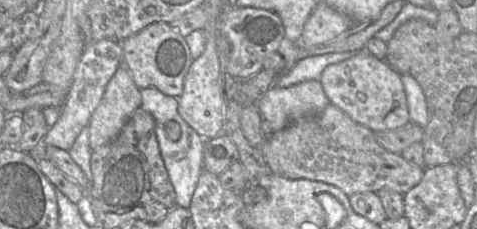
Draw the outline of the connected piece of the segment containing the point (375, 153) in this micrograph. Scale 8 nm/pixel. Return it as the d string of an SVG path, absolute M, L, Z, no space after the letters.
M333 104L273 132L262 147L262 154L273 174L288 179L321 181L340 188L346 195L378 192L383 188L404 195L424 175L423 166L411 164L400 154L384 149L371 129L355 122Z

